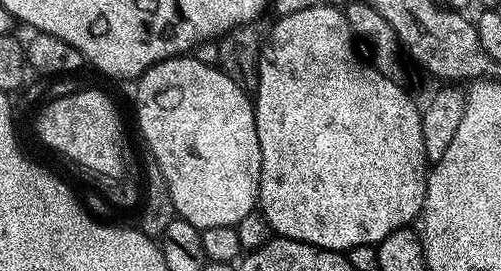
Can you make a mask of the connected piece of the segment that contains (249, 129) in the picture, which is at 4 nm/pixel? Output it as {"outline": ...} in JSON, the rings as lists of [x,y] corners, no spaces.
{"outline":[[[176,55],[173,59],[162,59],[154,63],[143,75],[140,75],[135,87],[135,119],[139,122],[139,131],[151,150],[154,166],[161,169],[165,181],[169,185],[169,193],[173,197],[175,214],[180,219],[189,221],[193,226],[200,229],[213,225],[235,226],[249,212],[256,210],[259,201],[259,178],[261,177],[261,145],[257,141],[257,125],[255,124],[255,108],[253,99],[244,88],[238,87],[226,73],[218,66],[202,63],[196,57]]]}

